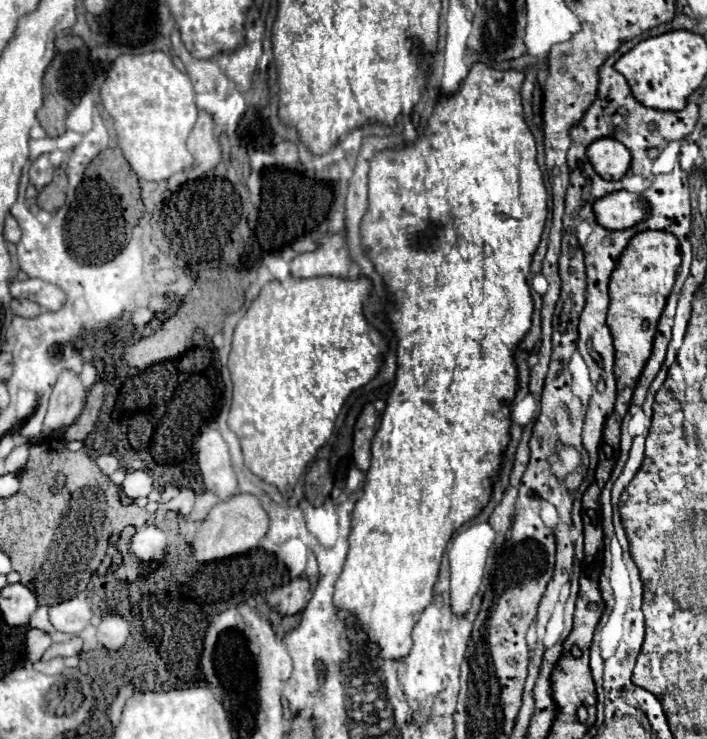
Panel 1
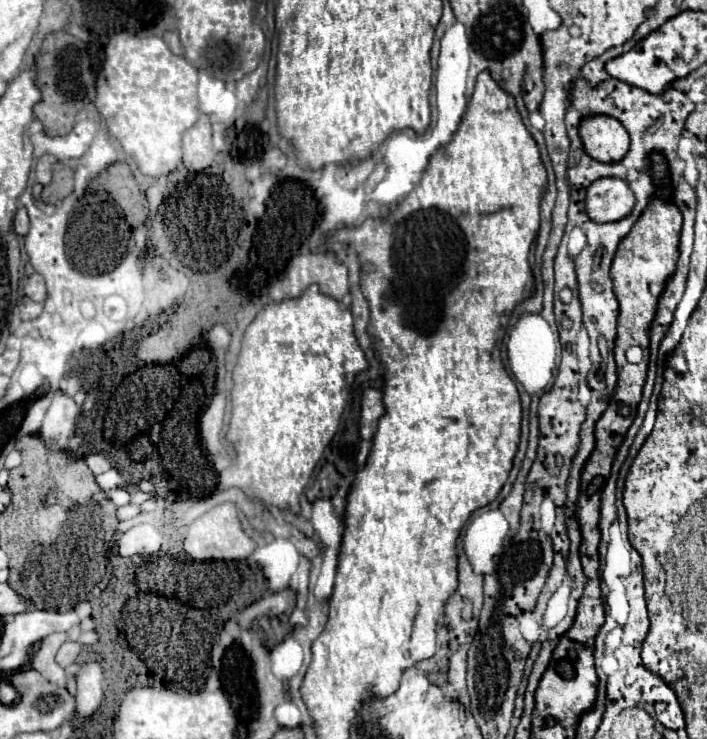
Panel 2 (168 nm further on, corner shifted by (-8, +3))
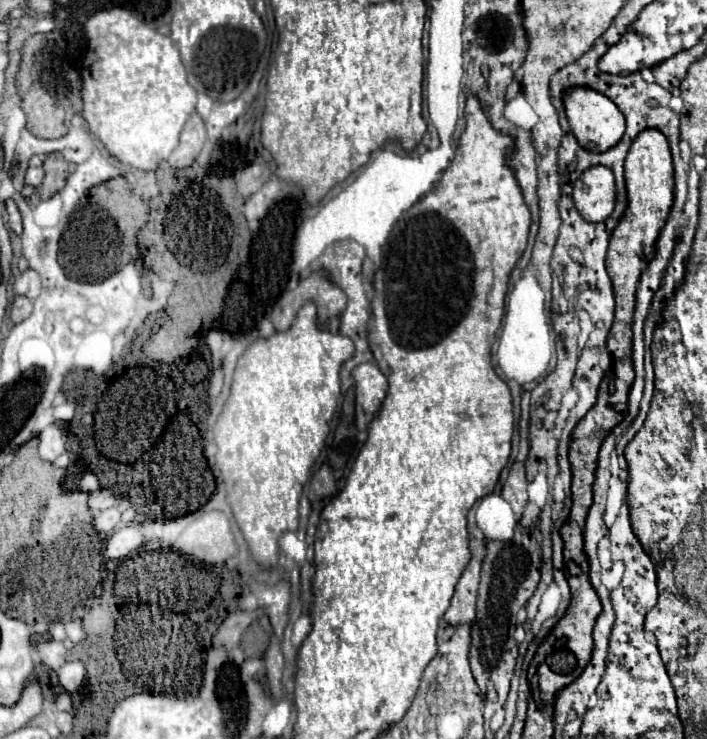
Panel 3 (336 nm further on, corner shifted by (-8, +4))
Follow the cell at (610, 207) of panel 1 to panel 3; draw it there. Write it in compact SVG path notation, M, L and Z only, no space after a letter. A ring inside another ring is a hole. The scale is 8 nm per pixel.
M604 165L586 169L574 183L572 197L582 219L592 223L604 221L612 213L616 201L616 185L612 171Z

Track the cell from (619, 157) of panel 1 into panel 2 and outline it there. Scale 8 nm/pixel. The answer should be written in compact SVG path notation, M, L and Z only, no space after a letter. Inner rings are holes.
M590 116L580 124L584 150L598 162L620 162L630 150L630 136L624 126L610 116Z

